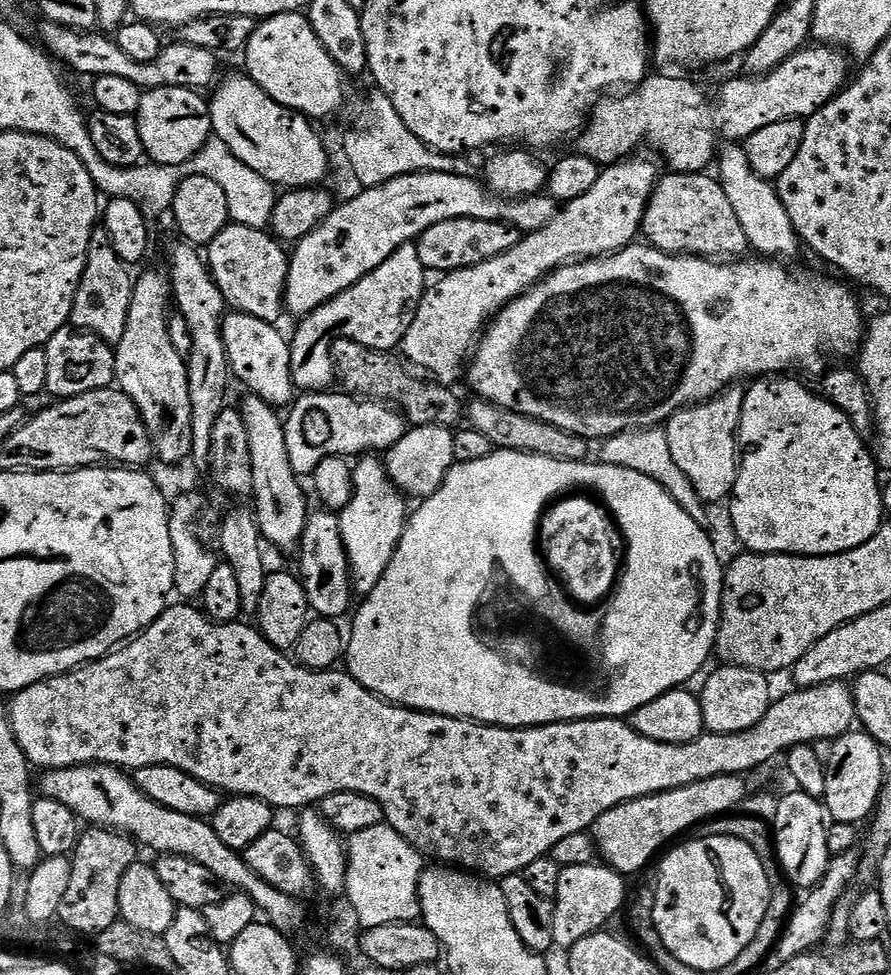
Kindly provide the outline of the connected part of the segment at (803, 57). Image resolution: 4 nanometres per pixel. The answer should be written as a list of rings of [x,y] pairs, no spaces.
[[[805,46],[795,52],[786,62],[782,62],[774,71],[765,76],[741,75],[741,80],[732,80],[720,92],[720,104],[728,115],[728,132],[733,141],[743,142],[750,134],[770,126],[773,122],[799,120],[813,116],[822,106],[826,106],[849,83],[848,64],[850,60],[841,49],[831,46]]]

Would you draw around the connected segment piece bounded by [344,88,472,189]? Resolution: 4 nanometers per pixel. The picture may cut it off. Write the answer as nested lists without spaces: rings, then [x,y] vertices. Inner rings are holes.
[[[373,89],[368,100],[366,124],[350,131],[344,138],[344,154],[360,186],[373,188],[384,185],[396,177],[418,172],[446,172],[467,176],[471,173],[467,157],[436,152],[420,138],[399,117],[388,95],[380,89]]]

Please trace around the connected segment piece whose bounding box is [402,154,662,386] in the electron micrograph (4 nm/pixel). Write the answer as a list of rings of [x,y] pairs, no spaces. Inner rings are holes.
[[[636,154],[627,160],[607,165],[601,171],[598,182],[594,182],[594,187],[587,194],[563,205],[555,218],[546,222],[546,226],[542,226],[542,230],[521,235],[520,241],[510,250],[506,250],[506,254],[498,254],[498,258],[490,258],[473,268],[443,273],[437,279],[440,281],[425,291],[414,314],[414,322],[410,322],[410,330],[406,330],[402,345],[403,359],[431,374],[441,384],[455,385],[454,382],[459,376],[461,379],[482,333],[510,301],[518,299],[523,292],[527,292],[557,268],[581,260],[595,260],[598,256],[610,256],[633,243],[641,235],[648,203],[656,188],[656,182],[662,175],[661,169],[656,169],[654,161],[640,155]]]

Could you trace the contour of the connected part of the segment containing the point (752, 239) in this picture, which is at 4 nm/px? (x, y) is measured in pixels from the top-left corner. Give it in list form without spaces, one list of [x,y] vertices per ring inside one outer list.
[[[728,142],[718,152],[718,179],[722,190],[726,190],[726,198],[730,198],[730,206],[734,206],[734,214],[738,222],[742,222],[742,230],[748,239],[749,249],[764,258],[784,258],[780,256],[796,256],[802,252],[802,241],[796,235],[790,222],[790,214],[786,214],[786,206],[782,206],[773,181],[763,180],[750,166],[750,158],[746,158],[746,150],[736,142]]]

